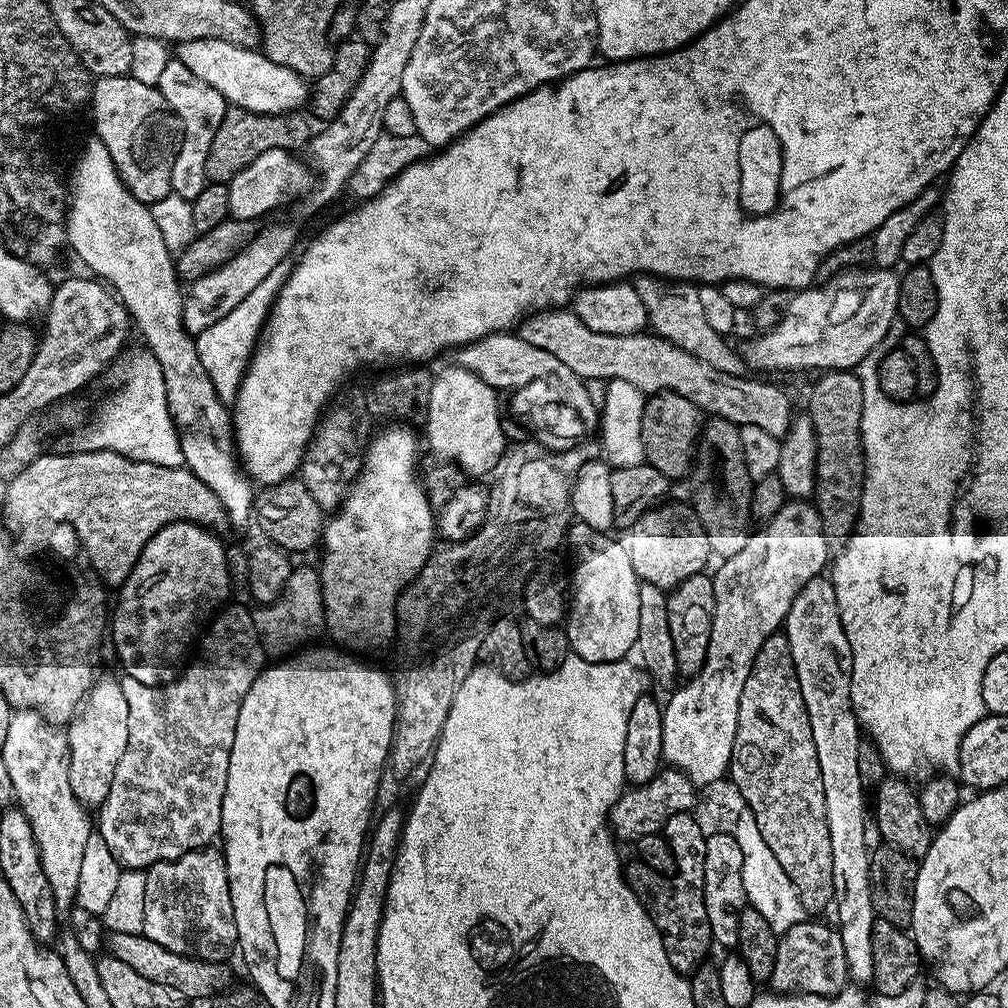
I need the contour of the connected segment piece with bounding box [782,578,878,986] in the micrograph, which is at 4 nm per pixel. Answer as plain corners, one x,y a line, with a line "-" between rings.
817,578
806,582
798,590
798,598
790,606
782,625
788,638
790,654
794,658
794,670
798,674
798,686
802,690
802,702
806,702
806,714
810,718
810,730
814,730
814,746
818,750
818,766
822,770
822,790
826,794
826,822
830,826
830,850
834,854
834,912
835,927
842,938
842,950
846,950
846,966
849,977
857,985
871,985
874,974
874,951
871,932
878,919
872,905
872,887
868,877
870,843
864,837
864,796
862,778
858,778
858,746
862,739
860,721
852,709
852,651
846,642
846,630
838,610
838,598
834,594
831,579

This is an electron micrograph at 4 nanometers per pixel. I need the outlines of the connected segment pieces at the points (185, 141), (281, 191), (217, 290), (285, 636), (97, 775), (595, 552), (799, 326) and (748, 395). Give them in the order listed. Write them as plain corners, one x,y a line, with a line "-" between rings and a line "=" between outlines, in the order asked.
175,58
169,59
166,70
158,85
160,93
180,119
182,135
180,149
174,158
174,170
170,170
172,192
188,201
198,198
202,194
206,183
206,154
210,154
210,142
214,142
214,134
222,122
226,111
226,101
214,86
206,86
202,78
197,78
182,62
=
286,148
266,150
262,154
258,154
258,158
254,158
254,162
250,162
242,170
238,170
238,174
234,174
234,178
227,184
230,194
229,217
234,220
259,221
267,212
274,211
283,202
287,192
297,198
303,197
313,187
314,180
306,164
306,169
304,169
303,162
292,160
292,156
293,153
=
272,224
267,228
259,231
247,246
220,267
187,285
184,298
184,326
187,332
199,334
214,326
214,322
226,318
226,314
230,314
230,310
246,298
246,294
254,291
254,286
258,286
262,278
271,276
281,267
280,263
291,254
296,244
296,232
288,224
=
312,565
293,567
283,586
283,592
275,603
255,607
252,621
260,647
270,658
282,658
290,650
303,647
324,623
324,603
322,602
319,571
=
115,675
102,676
93,683
78,714
72,717
66,728
70,790
74,798
89,810
99,809
106,802
114,770
118,770
118,762
122,754
126,754
126,742
130,738
130,706
126,706
126,694
122,694
122,686
=
579,522
573,523
567,529
567,543
572,543
572,560
576,569
572,572
572,584
576,587
570,596
570,607
566,617
566,631
568,633
568,647
584,662
595,664
609,664
615,660
625,659
637,647
638,616
639,616
639,588
641,580
636,577
634,566
630,562
630,554
623,543
620,544
608,532
599,532
590,526
=
865,266
863,268
849,268
846,272
840,272
831,279
823,281
817,286
809,286
803,290
797,291
792,296
792,301
788,307
786,318
770,332
762,332
752,337
750,340
743,341
742,359
749,369
761,368
764,372
804,372
807,368
820,368
819,370
852,370
856,365
862,362
867,355
876,350
887,332
891,330
892,325
898,320
898,290
900,289
900,276
891,268
878,268
875,266
=
545,309
538,313
533,313
523,319
519,325
518,335
526,342
536,346
541,350
546,350
549,354
554,354
559,362
568,366
574,374
580,376
581,380
621,380
631,382
638,386
646,394
659,394
661,392
673,392
700,409
701,413
711,414
721,420
728,420
731,424
743,426
758,426
766,430
766,434
774,434
783,438
791,428
794,410
792,410
792,400
776,384
766,384
762,380
746,380
745,375
731,376
720,370
714,370
706,362
694,358
686,350
674,346
669,340
655,334
637,334
634,336
615,336
614,334
598,334
586,326
571,309

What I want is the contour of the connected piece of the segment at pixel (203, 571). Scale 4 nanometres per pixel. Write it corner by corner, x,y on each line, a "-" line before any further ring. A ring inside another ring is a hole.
167,524
141,550
128,580
119,589
120,601
114,604
114,615
110,620
110,640
116,643
120,664
130,678
138,678
138,682
155,688
162,684
171,684
173,673
164,672
168,664
187,654
192,639
194,644
197,639
195,624
203,625
225,603
224,595
229,595
230,592
226,548
224,544
220,545
216,536
219,535
215,531
202,528
199,524

